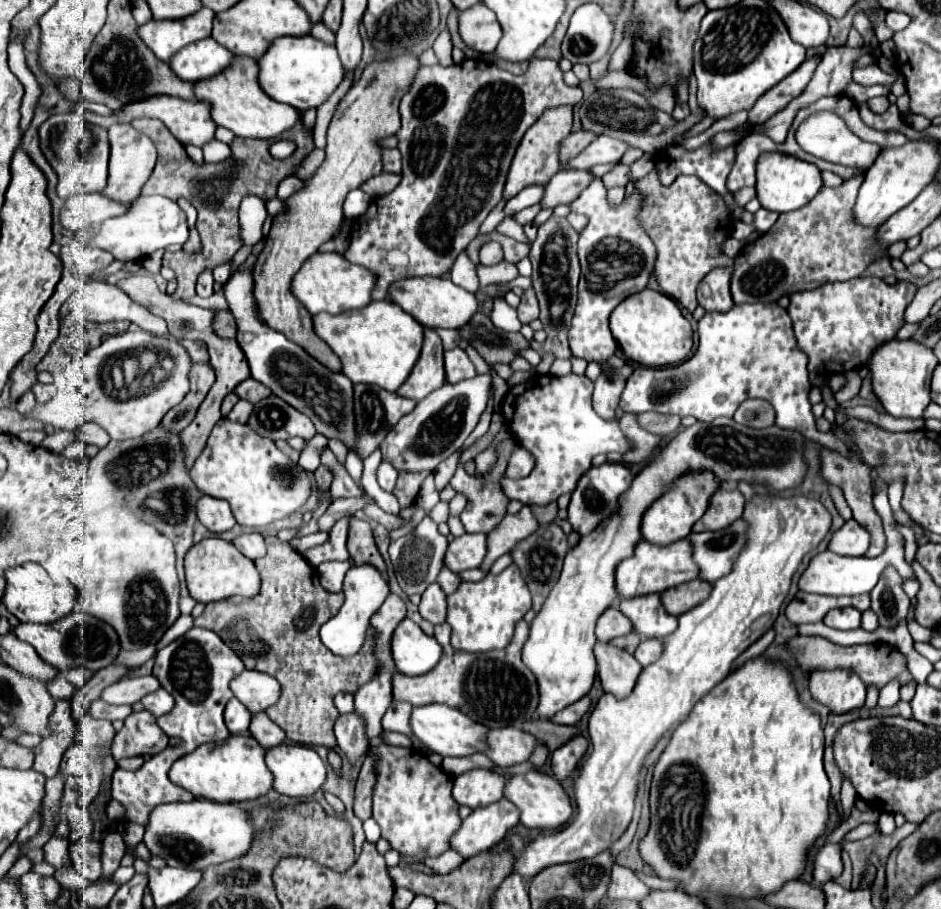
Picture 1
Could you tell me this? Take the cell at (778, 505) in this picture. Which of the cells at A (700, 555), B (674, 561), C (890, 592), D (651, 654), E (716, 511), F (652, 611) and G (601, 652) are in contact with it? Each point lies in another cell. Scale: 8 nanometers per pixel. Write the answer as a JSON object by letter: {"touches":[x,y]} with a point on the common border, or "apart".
{"A":{"touches":[738,551]},"B":"apart","C":"apart","D":{"touches":[658,657]},"E":{"touches":[743,510]},"F":{"touches":[674,631]},"G":{"touches":[631,690]}}

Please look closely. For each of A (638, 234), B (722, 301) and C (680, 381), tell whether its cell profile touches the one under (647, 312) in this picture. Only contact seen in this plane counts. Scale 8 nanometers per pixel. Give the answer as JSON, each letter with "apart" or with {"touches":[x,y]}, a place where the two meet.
{"A":{"touches":[611,314]},"B":"apart","C":{"touches":[662,366]}}

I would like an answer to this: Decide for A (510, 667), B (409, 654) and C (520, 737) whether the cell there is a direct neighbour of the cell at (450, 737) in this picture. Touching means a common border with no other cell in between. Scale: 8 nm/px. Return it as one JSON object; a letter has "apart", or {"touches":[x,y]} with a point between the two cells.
{"A":{"touches":[456,708]},"B":"apart","C":{"touches":[484,740]}}

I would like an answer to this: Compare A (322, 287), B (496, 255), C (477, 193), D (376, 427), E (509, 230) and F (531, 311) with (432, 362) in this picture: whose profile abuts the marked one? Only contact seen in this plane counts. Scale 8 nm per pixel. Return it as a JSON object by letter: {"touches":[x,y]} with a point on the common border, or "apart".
{"A":"apart","B":"apart","C":"apart","D":{"touches":[406,397]},"E":"apart","F":"apart"}

